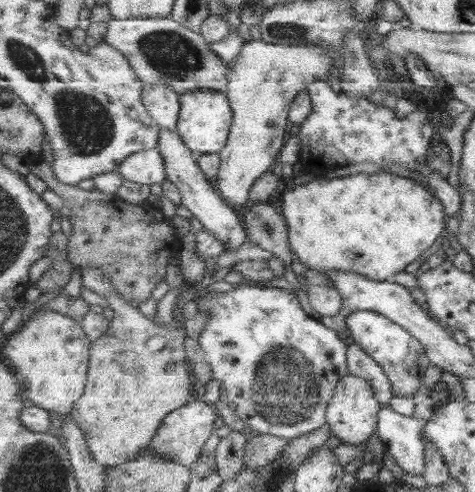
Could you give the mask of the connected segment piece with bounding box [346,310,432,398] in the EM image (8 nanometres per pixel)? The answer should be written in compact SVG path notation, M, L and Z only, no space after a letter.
M369 310L355 311L346 317L346 323L349 336L369 353L371 359L378 362L391 379L391 384L394 386L394 396L413 397L423 382L427 368L432 366L423 343L407 332L403 325L397 324L383 313Z

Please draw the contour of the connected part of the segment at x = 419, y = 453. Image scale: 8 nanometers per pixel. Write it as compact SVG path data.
M383 404L378 414L378 432L385 450L402 470L415 476L426 471L425 441L422 432L429 420L404 416Z

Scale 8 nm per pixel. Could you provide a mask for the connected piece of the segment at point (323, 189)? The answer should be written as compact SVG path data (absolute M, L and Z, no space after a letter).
M389 172L355 173L327 180L324 174L304 185L288 188L283 198L283 216L288 225L290 247L309 269L351 271L378 281L395 282L395 274L403 272L411 262L429 250L447 229L445 205L425 184Z

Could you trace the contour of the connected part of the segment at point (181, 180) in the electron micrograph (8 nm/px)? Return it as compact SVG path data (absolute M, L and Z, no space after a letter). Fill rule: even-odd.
M160 128L157 148L162 153L166 165L166 178L174 182L182 194L182 205L194 214L205 230L225 241L230 246L229 249L239 249L248 238L246 230L242 230L239 216L225 204L225 200L221 200L223 195L199 166L196 153L186 146L177 131L172 132L167 128Z

